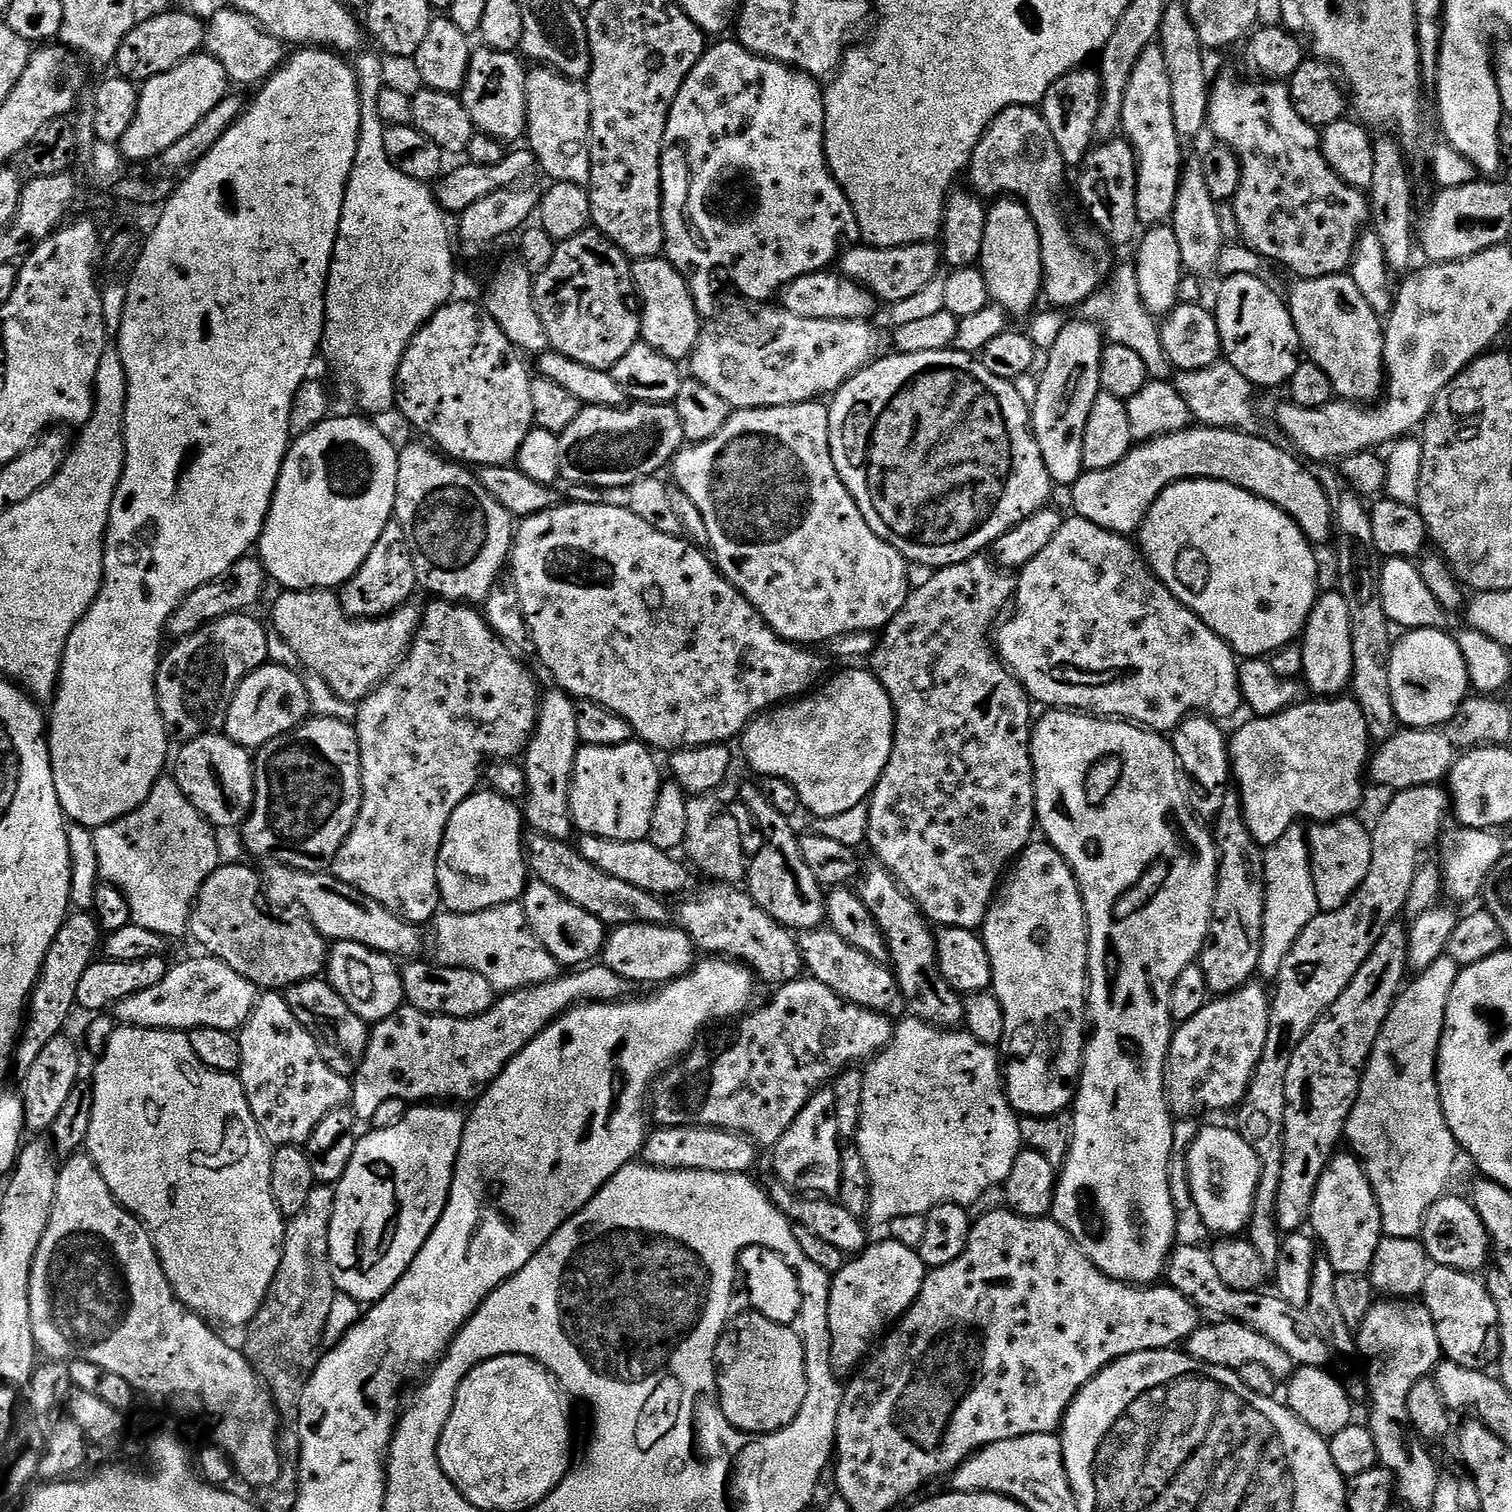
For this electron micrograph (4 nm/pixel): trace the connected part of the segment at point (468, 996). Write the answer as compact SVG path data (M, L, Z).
M420 962L405 963L408 965L402 968L404 998L409 1008L417 1008L435 1016L474 1018L490 1011L498 999L496 988L474 970L416 963Z

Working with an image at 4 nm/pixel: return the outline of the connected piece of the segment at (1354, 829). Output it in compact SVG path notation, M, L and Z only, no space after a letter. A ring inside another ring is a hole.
M1356 818L1316 822L1307 829L1308 854L1312 858L1314 894L1318 894L1320 912L1337 912L1362 886L1370 870L1372 833Z

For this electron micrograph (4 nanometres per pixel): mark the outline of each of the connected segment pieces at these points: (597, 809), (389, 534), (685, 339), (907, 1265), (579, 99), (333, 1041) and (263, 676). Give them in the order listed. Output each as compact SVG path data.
M643 742L581 747L572 775L570 806L573 825L583 835L631 842L648 840L662 783L660 768L652 755L653 749Z
M393 522L382 530L382 538L374 542L374 550L370 550L366 562L362 562L352 579L343 585L339 597L344 612L353 620L378 620L409 603L415 592L418 592L418 585L410 542L406 530L402 530L398 522Z
M655 256L635 261L632 265L632 277L642 301L640 330L642 340L658 354L675 361L687 361L696 349L700 338L702 317L696 309L696 299L688 289L688 283L678 274L678 270L667 258Z
M883 1239L877 1244L876 1241L869 1243L859 1256L849 1259L844 1268L831 1277L828 1289L828 1314L826 1317L828 1329L826 1329L826 1335L831 1342L830 1362L836 1372L855 1373L865 1363L869 1353L881 1343L885 1333L899 1321L901 1316L908 1313L910 1306L916 1301L924 1285L926 1269L919 1251L902 1246L902 1242L894 1239Z
M559 74L529 75L527 147L536 155L539 171L555 183L587 186L592 170L592 127L590 126L590 94L587 83Z
M322 978L292 984L284 997L298 1022L318 1042L327 1065L339 1076L355 1077L368 1049L370 1028L367 1021L354 1014L331 984Z
M269 662L256 668L238 686L230 702L223 735L243 748L259 750L271 740L279 740L295 732L309 719L310 713L310 698L307 697L303 679L299 675L296 677L290 669Z

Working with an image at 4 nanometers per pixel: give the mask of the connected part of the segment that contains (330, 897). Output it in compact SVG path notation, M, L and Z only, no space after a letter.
M268 864L262 872L262 879L264 882L264 886L266 889L266 895L268 897L268 903L273 906L279 906L281 904L282 907L288 908L284 910L290 910L292 906L298 906L300 908L299 911L303 913L307 920L310 921L312 925L320 931L320 935L324 937L325 941L328 942L339 942L345 940L346 942L358 942L362 946L366 946L367 948L372 948L375 952L381 952L383 956L390 956L393 958L401 958L400 956L408 956L404 958L416 958L416 956L420 952L420 932L421 929L417 927L415 924L409 924L408 921L403 920L400 916L394 915L391 910L389 910L386 906L382 906L378 902L374 902L374 898L366 898L366 894L362 894L358 890L354 890L354 886L346 886L346 882L342 882L335 874L329 874L327 871L322 872L299 872L298 870L294 870L293 868L283 868L281 864Z

